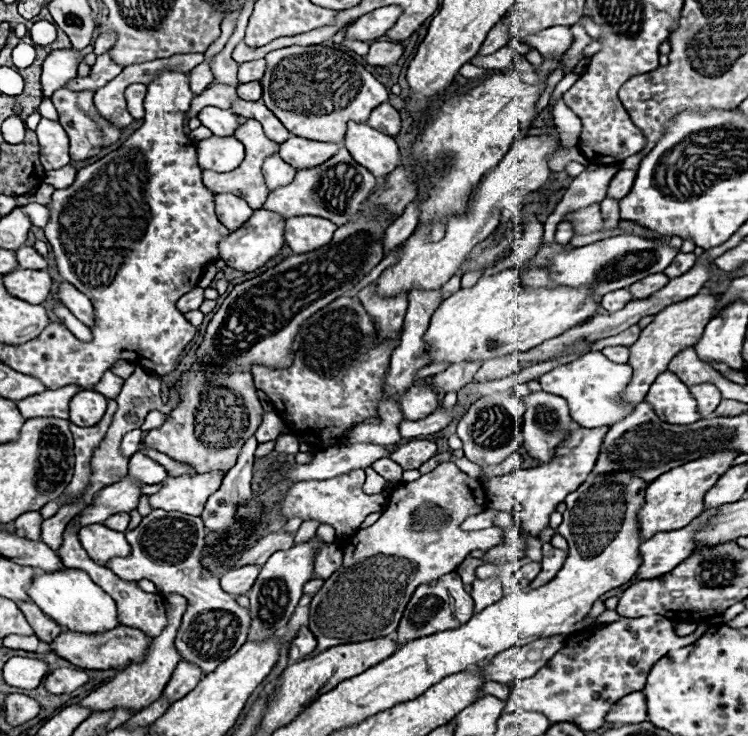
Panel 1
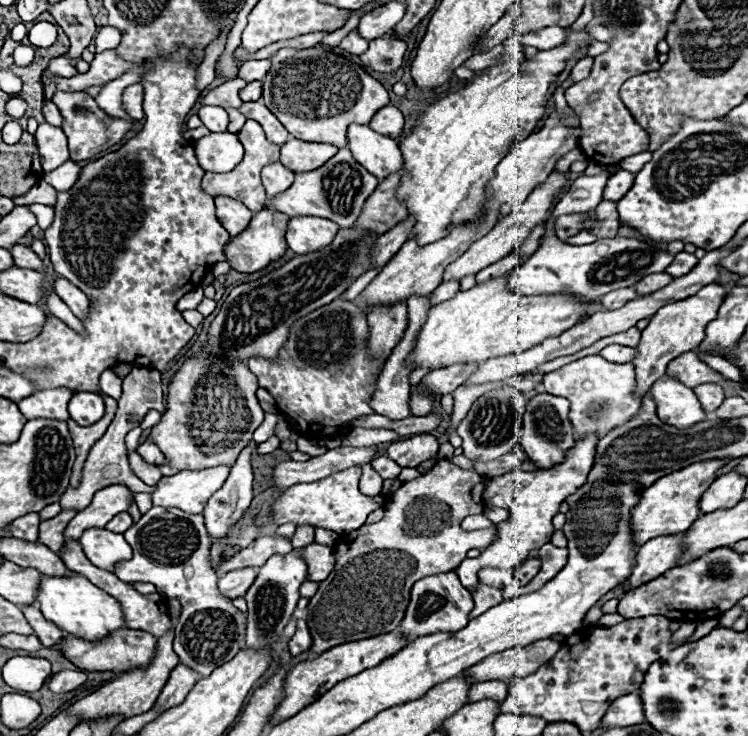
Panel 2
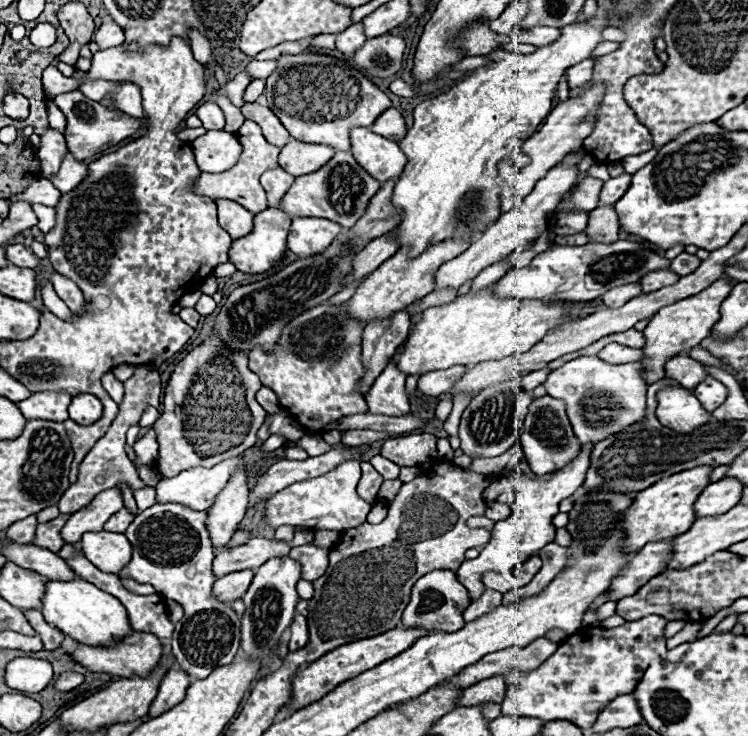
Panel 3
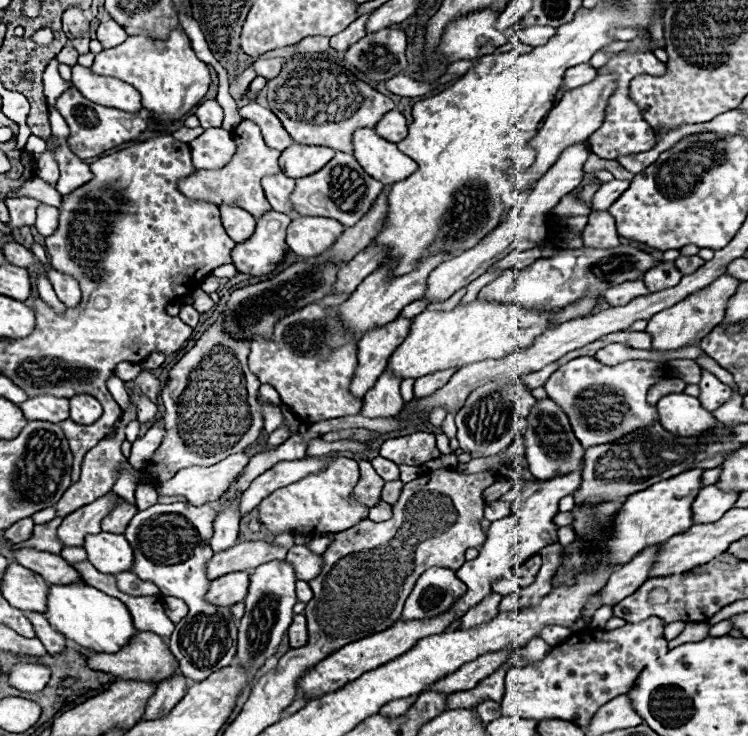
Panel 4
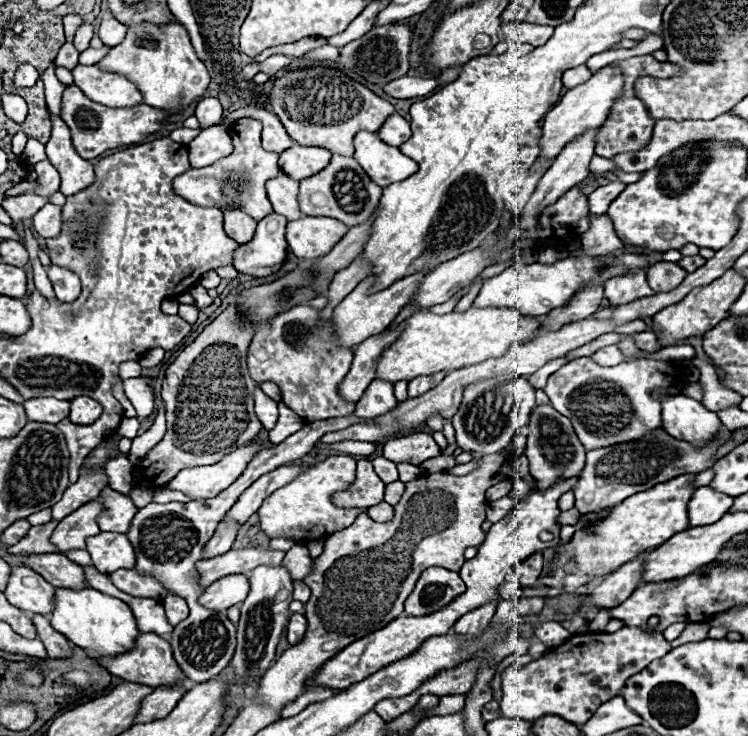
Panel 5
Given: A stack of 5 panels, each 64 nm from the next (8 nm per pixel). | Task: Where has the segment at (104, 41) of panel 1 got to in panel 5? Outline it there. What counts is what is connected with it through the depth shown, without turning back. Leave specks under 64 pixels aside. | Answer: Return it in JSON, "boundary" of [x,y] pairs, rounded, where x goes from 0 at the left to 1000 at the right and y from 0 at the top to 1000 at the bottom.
{"boundary":[[[142,24],[142,27],[136,27],[136,33],[131,38],[131,49],[142,63],[155,63],[166,54],[168,41],[171,38],[163,30],[158,30],[155,24]]]}

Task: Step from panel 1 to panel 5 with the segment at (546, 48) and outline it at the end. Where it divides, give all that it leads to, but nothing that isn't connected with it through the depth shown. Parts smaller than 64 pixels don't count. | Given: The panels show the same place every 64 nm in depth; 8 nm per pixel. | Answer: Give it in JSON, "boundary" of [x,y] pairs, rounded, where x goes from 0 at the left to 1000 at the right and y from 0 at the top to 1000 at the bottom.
{"boundary":[[[687,27],[679,33],[668,35],[668,52],[671,46],[690,52],[701,60],[711,60],[711,63],[722,63],[730,60],[738,49],[741,38],[738,35],[725,35],[725,33],[711,33],[711,30],[701,30],[701,27]]]}

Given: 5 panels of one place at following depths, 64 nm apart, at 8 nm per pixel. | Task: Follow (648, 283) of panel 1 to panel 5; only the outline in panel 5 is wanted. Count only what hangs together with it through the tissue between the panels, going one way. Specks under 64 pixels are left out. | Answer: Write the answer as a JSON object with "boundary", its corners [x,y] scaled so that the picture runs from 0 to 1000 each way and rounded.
{"boundary":[[[877,356],[866,361],[866,386],[874,397],[896,397],[898,391],[909,389],[917,370],[901,356]]]}

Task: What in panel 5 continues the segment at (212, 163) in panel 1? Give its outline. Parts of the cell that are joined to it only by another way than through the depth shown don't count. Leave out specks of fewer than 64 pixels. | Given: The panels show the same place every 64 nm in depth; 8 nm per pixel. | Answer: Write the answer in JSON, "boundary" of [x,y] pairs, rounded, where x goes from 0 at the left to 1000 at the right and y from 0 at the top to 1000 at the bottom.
{"boundary":[[[299,168],[270,174],[267,182],[249,196],[257,228],[273,228],[310,207],[310,190]]]}

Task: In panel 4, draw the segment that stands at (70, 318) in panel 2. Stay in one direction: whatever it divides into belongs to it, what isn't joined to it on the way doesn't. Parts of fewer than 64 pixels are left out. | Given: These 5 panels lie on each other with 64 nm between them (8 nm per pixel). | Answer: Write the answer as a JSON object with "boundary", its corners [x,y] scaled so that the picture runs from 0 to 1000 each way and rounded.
{"boundary":[[[59,370],[51,372],[51,378],[48,378],[48,391],[51,391],[53,405],[56,405],[59,410],[64,410],[78,427],[83,427],[83,424],[88,421],[88,416],[75,405],[75,399],[72,399],[72,394],[70,394],[70,386],[67,386],[67,380],[61,378]]]}

